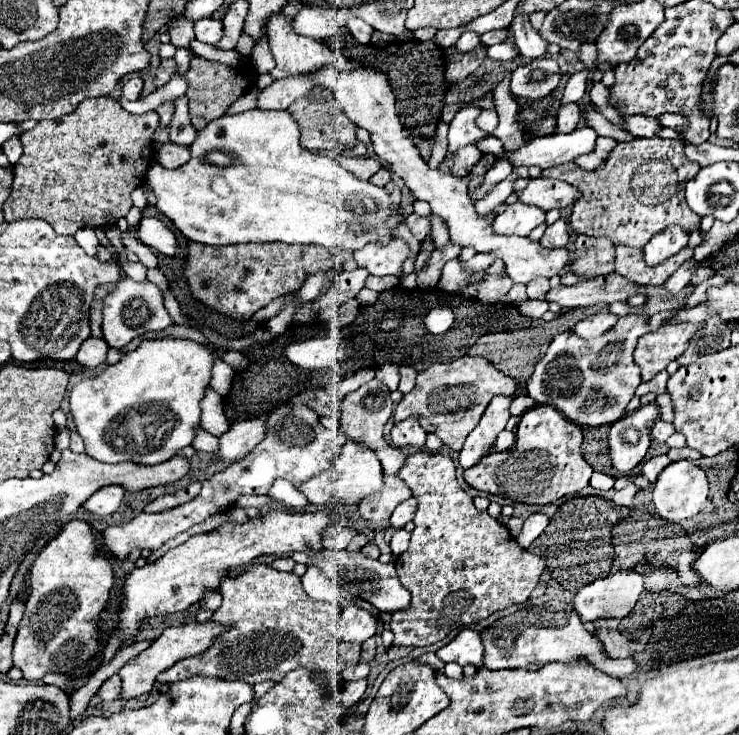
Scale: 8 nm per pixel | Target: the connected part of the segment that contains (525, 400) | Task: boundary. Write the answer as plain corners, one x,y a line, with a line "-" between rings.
517,395
509,407
511,415
523,415
527,409
529,409
529,397
527,395

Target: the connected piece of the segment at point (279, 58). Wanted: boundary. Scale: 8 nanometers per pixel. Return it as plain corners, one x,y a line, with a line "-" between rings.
277,13
275,17
271,17
271,21
267,25
267,41
269,41
269,47
271,47
275,63
277,63
275,69
269,73
273,79
285,79
285,77
291,77
291,75
317,73
317,71
321,71
323,67
329,67
329,65
337,67
339,71
355,71
355,69
359,69
353,61
349,61
347,57
343,57
337,51
331,51
321,41
295,35
291,31
291,19
285,17
283,13

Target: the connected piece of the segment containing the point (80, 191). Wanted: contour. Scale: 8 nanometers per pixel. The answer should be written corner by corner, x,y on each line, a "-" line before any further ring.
111,97
87,99
77,105
73,113
67,113
59,119
39,121
35,129
25,131
21,135
23,155
19,163
13,167
15,179
11,187
11,195
5,201
3,215
5,221
13,223
19,219
43,219
57,233
75,235
77,229
83,227
111,227
117,219
125,217
133,207
131,191
145,183
145,173
153,163
153,133
159,125
159,115
155,111
147,111
143,115
127,113
119,101

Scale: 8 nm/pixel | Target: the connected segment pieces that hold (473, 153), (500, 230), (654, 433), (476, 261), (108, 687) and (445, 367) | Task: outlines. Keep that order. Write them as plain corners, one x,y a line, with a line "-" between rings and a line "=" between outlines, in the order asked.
467,145
467,147
459,149
459,151
455,153
453,161
451,161
451,171
453,171
453,175
465,177
479,159
481,159
481,151
479,151
475,145
=
515,203
497,215
497,219
493,223
493,231
497,235
527,237
543,221
545,221
545,211
539,211
539,207
=
657,419
655,427
651,429
651,437
653,441
667,441
669,435
673,435
673,431
675,431
673,423
663,423
661,419
=
475,253
473,259
463,261
463,269
467,273
483,273
493,261
495,261
495,255
491,255
491,253
=
119,675
109,677
109,679
101,685
99,695
101,695
103,701
115,701
115,699
119,699
119,697
121,697
121,679
119,679
=
465,355
451,363
435,363
421,371
415,379
413,391
401,397
393,415
393,423
401,423
407,417
417,417
419,425
427,433
435,433
443,445
451,447
453,451
461,451
467,435
479,423
489,401
497,395
511,397
517,393
517,387
519,383
513,377
503,375
485,357

